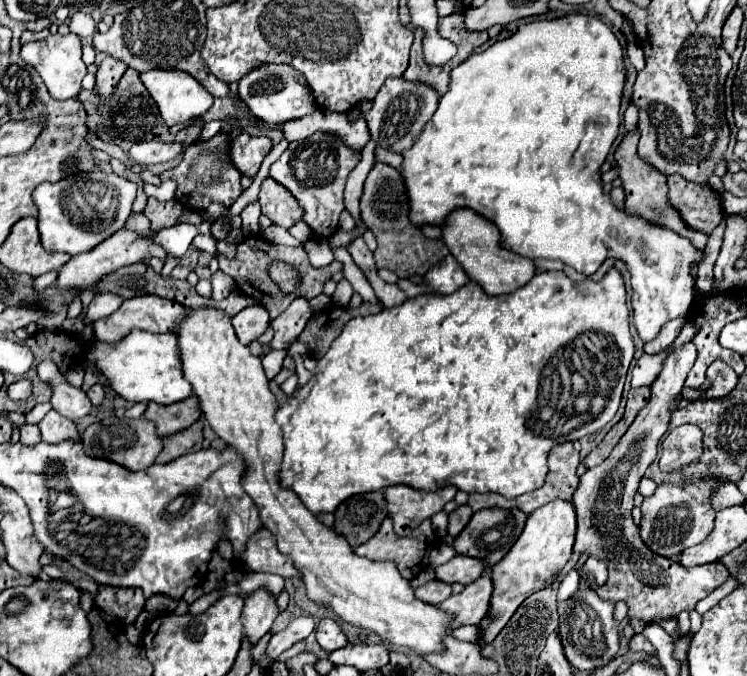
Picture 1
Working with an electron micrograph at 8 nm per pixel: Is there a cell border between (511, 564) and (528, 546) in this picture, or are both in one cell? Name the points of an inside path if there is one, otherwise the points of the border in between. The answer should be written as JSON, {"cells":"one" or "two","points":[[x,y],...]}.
{"cells":"one","points":[[520,555]]}

